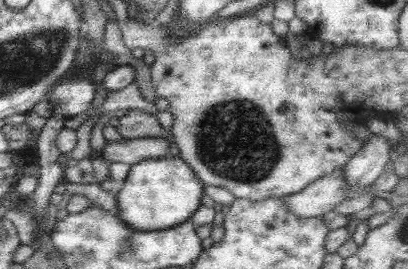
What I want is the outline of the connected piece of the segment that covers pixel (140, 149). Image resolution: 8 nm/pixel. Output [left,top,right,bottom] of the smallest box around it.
[99,137,171,166]

